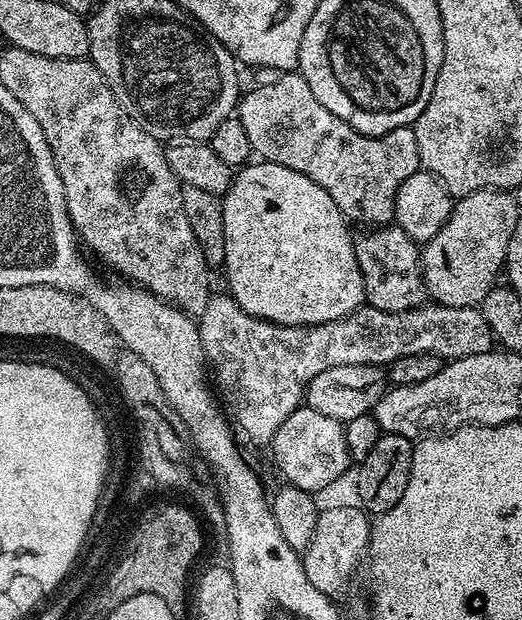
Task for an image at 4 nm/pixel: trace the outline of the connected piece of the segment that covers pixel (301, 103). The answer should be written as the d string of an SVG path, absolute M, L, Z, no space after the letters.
M296 70L283 73L278 82L256 84L249 92L247 89L238 101L238 115L250 137L253 153L261 161L298 170L298 174L306 174L310 182L318 182L318 186L334 198L334 206L338 206L340 213L352 222L357 220L360 224L372 224L368 226L391 225L396 219L398 186L402 186L402 182L420 168L418 138L414 138L411 126L395 128L384 136L363 136L342 122L338 114L330 114L330 110L314 98L314 90L310 90L306 78Z

